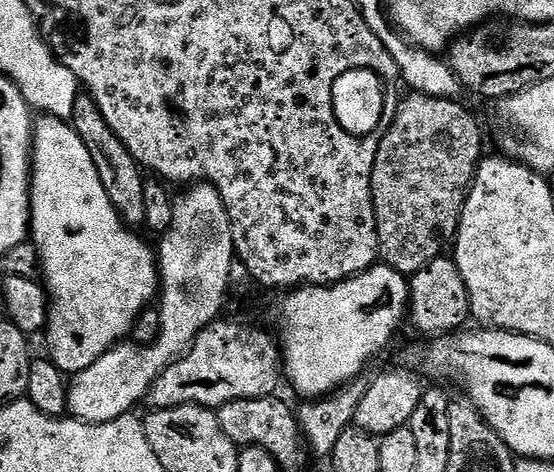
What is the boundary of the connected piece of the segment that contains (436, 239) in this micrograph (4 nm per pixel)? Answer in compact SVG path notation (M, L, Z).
M408 93L403 99L398 101L396 116L392 120L392 125L384 135L383 142L379 144L379 151L376 154L375 166L372 170L372 204L376 216L376 230L378 253L380 259L399 273L406 276L412 276L427 264L442 255L443 246L447 241L449 243L456 237L457 228L461 222L462 206L469 195L470 184L475 180L479 167L477 168L481 154L483 152L483 132L478 120L474 114L467 110L462 101L456 99L439 99L429 95L419 95L417 93Z

